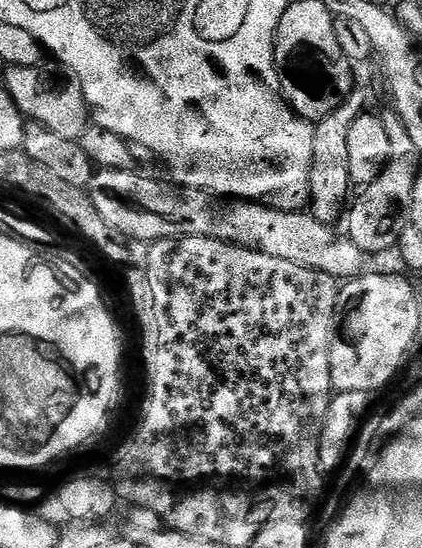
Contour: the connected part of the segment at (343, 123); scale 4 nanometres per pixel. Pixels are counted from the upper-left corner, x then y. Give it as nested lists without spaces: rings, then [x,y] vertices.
[[[360,87],[353,88],[351,93],[326,115],[326,119],[315,122],[314,125],[314,159],[310,163],[310,183],[308,184],[308,200],[310,202],[310,212],[319,221],[336,223],[341,220],[346,206],[350,201],[348,189],[353,188],[350,179],[350,126],[354,119],[366,111],[364,105],[364,93]]]

